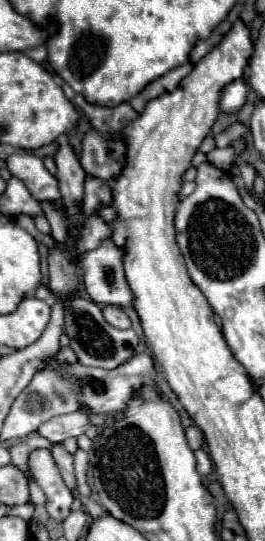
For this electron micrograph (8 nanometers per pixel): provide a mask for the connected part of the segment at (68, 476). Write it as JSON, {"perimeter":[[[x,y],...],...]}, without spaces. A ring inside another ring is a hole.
{"perimeter":[[[53,445],[51,453],[53,453],[53,457],[59,465],[59,471],[61,471],[65,485],[73,491],[77,487],[77,479],[75,479],[75,473],[73,473],[73,455],[69,455],[61,445]]]}

